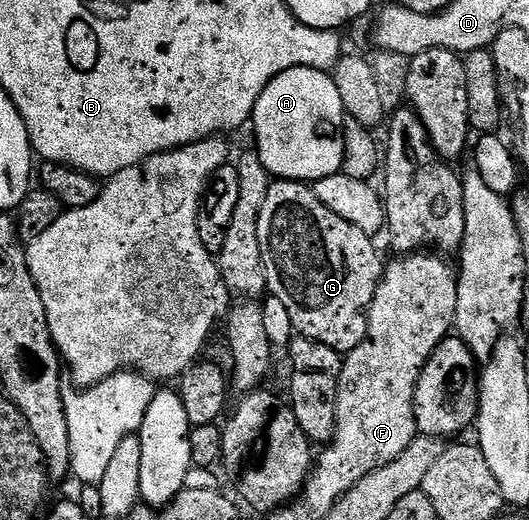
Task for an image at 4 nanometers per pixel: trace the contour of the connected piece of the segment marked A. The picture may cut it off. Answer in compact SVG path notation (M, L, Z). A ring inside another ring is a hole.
M293 68L284 70L268 86L264 86L264 94L254 107L252 129L260 162L268 169L271 177L280 180L296 180L313 182L320 178L328 178L342 170L344 162L344 122L347 115L344 102L340 102L340 90L336 90L336 82L329 71L320 68Z

